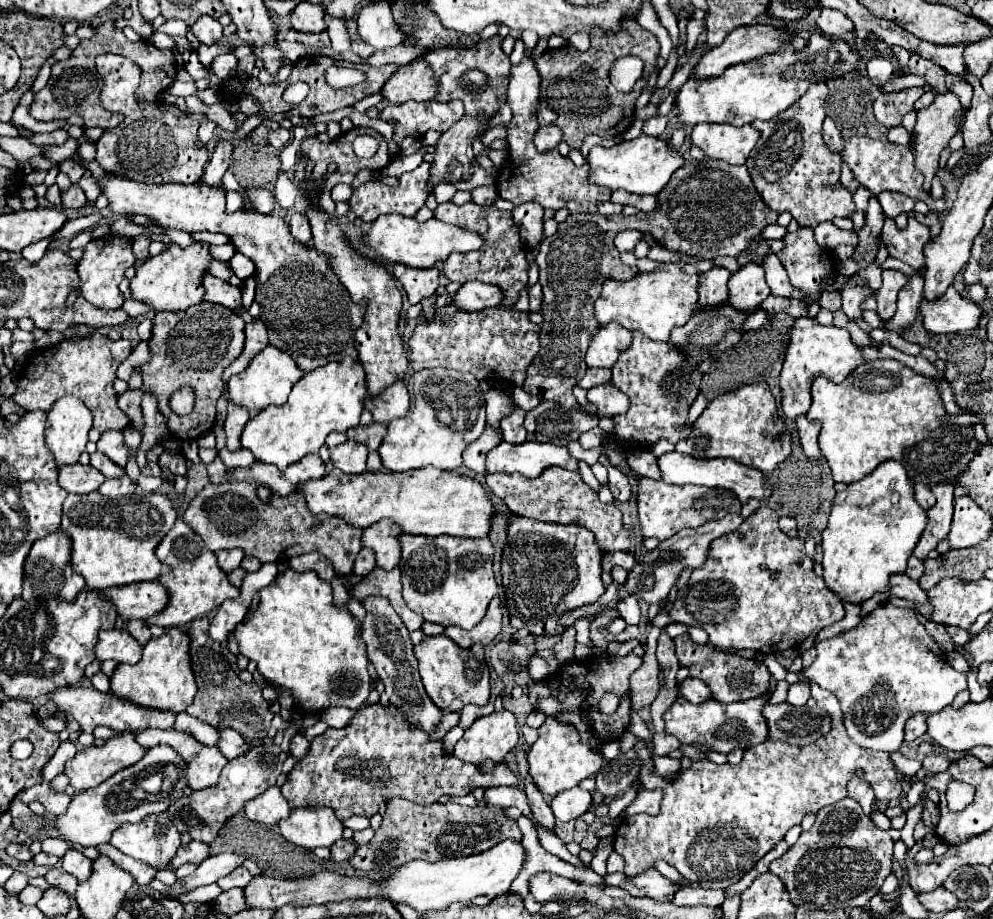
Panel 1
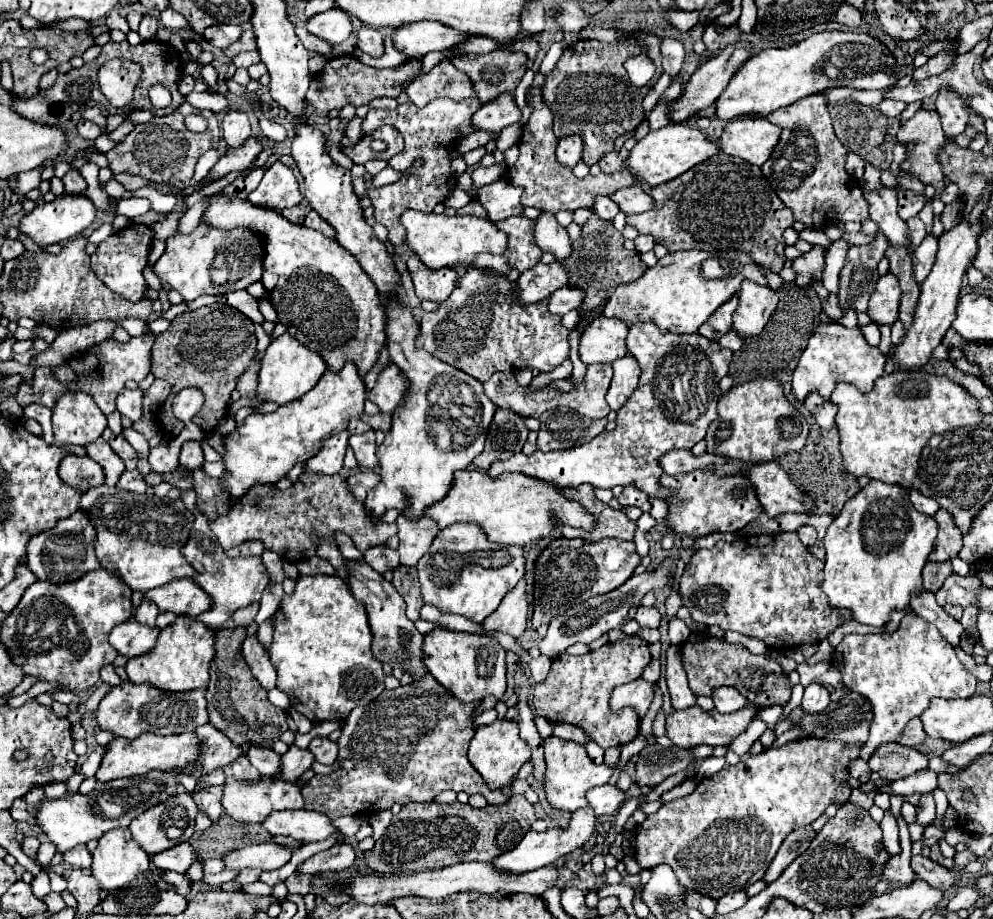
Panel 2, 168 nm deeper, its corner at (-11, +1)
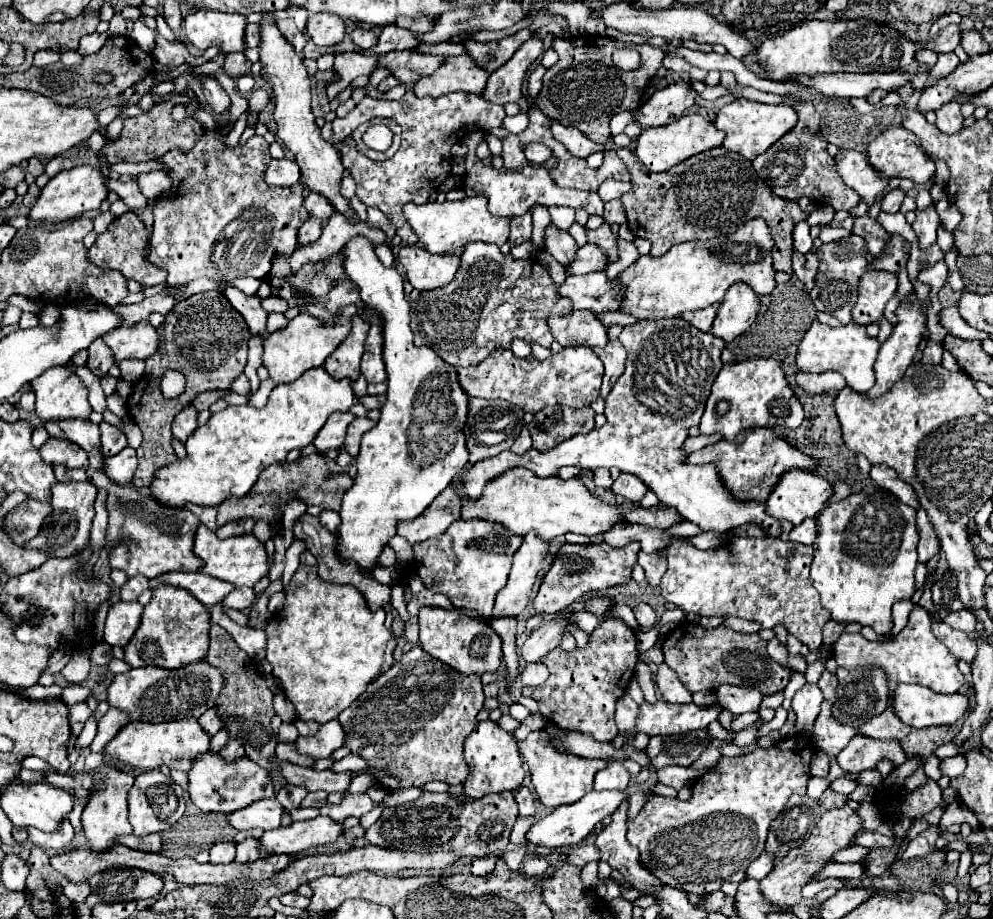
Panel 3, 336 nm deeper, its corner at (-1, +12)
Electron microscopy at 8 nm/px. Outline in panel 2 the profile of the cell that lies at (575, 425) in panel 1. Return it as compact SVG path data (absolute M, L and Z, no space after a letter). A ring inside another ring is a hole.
M553 410L543 412L541 430L537 438L537 446L543 452L549 450L567 450L573 446L581 446L601 434L607 426L607 418L589 420L573 410Z

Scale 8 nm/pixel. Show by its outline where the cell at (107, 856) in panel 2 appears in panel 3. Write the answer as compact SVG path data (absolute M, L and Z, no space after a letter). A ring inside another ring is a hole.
M103 765L101 769L95 771L93 781L91 781L91 787L95 787L95 789L91 791L91 797L89 797L83 817L81 817L85 837L91 843L93 851L105 851L107 847L111 847L115 843L115 837L133 833L133 829L127 821L127 793L129 793L133 781L135 781L135 777L115 769L113 765Z

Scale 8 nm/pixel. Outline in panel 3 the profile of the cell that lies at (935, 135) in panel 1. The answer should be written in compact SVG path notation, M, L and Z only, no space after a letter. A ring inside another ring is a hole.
M893 125L885 133L881 133L875 141L871 141L867 149L867 161L875 167L875 171L883 173L883 177L887 179L905 177L905 179L911 179L915 185L929 183L935 175L935 163L929 159L927 153L923 153L917 137L907 129L903 129L903 125Z

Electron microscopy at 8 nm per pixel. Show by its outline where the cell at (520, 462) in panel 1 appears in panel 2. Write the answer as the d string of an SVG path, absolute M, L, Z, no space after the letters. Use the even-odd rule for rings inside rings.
M649 322L633 324L629 328L627 348L629 354L637 358L641 376L633 396L617 412L617 428L613 432L603 432L601 436L595 436L593 442L569 450L537 450L531 456L517 452L505 462L495 462L489 468L489 476L521 472L555 486L579 486L587 482L595 488L613 488L617 484L635 484L649 496L669 498L671 492L657 484L663 474L657 458L677 446L691 448L693 442L703 440L711 420L717 416L717 402L721 396L719 380L727 374L731 350L721 350L717 342L707 340L701 334L685 336L661 332Z

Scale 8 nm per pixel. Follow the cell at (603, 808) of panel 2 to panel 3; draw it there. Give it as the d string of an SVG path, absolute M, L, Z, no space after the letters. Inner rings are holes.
M611 761L607 763L605 769L601 769L595 775L595 789L597 791L607 791L607 789L627 789L631 781L629 771L621 761Z

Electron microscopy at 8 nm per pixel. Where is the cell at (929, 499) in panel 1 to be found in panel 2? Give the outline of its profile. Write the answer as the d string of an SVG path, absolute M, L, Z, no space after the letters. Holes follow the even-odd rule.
M909 490L909 500L913 502L913 506L915 506L919 512L925 512L925 514L929 514L929 516L933 516L933 514L939 510L939 504L937 504L933 498L923 496L923 494L917 492L917 490Z

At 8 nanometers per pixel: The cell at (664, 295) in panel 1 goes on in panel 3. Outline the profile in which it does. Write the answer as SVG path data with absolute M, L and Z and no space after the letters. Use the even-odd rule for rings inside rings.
M751 219L735 233L707 241L691 241L673 245L663 257L639 257L627 267L619 279L627 287L623 311L637 319L679 317L685 311L699 311L713 303L721 303L725 291L733 283L749 285L757 295L771 295L775 289L773 269L773 237L763 219Z

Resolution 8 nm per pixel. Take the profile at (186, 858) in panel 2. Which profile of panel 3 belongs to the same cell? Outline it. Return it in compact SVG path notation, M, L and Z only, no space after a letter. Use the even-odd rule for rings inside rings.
M155 833L155 835L143 835L143 837L123 835L123 837L119 837L117 843L127 845L127 847L137 849L137 851L149 851L149 853L159 853L159 849L161 849L161 837L159 837L159 833Z

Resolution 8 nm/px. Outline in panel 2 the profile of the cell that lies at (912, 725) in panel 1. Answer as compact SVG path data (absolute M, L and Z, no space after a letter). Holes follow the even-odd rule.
M913 718L907 724L903 736L899 738L899 744L903 744L903 746L919 746L923 740L925 740L925 730L921 728L921 718Z

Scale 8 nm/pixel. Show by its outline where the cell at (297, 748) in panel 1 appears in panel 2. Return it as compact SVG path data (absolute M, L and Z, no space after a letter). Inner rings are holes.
M321 736L313 738L311 744L309 744L309 750L313 752L317 762L327 764L327 766L331 766L335 762L335 758L337 758L337 744L331 742L329 738L321 738Z

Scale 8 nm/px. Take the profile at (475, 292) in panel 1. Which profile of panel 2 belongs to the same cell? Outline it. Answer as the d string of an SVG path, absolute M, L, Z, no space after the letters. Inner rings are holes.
M559 262L553 264L537 264L529 272L523 272L517 286L517 302L519 304L533 304L545 300L553 290L567 286L567 272Z

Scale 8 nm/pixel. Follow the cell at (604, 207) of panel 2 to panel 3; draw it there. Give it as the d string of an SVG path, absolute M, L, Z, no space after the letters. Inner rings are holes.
M473 131L467 135L465 143L468 147L468 153L465 158L465 177L463 177L463 191L467 195L485 195L489 199L489 209L495 215L501 217L515 217L531 211L535 205L541 207L553 207L553 205L569 205L575 209L583 209L589 215L603 215L603 201L595 191L577 191L577 189L563 189L555 185L551 179L549 171L545 167L523 167L523 169L493 169L485 167L475 154L478 144L484 136L483 131Z

